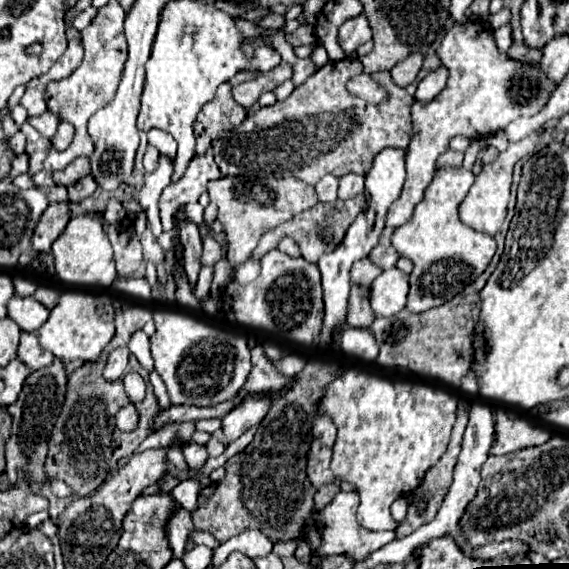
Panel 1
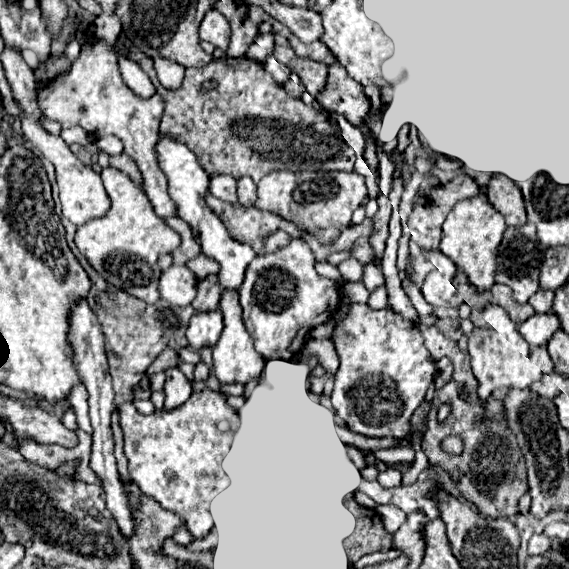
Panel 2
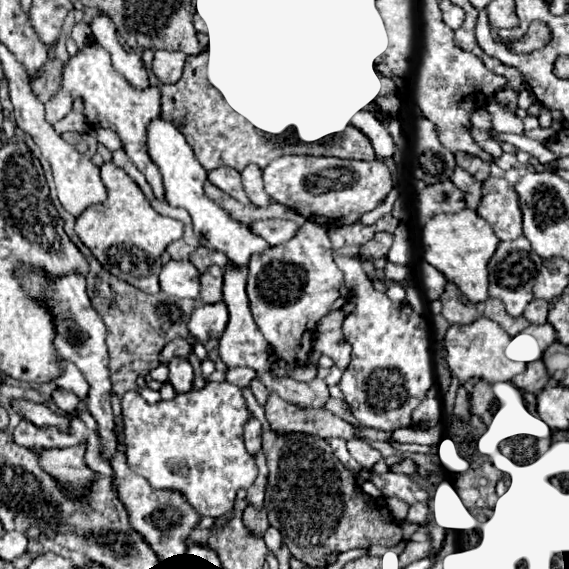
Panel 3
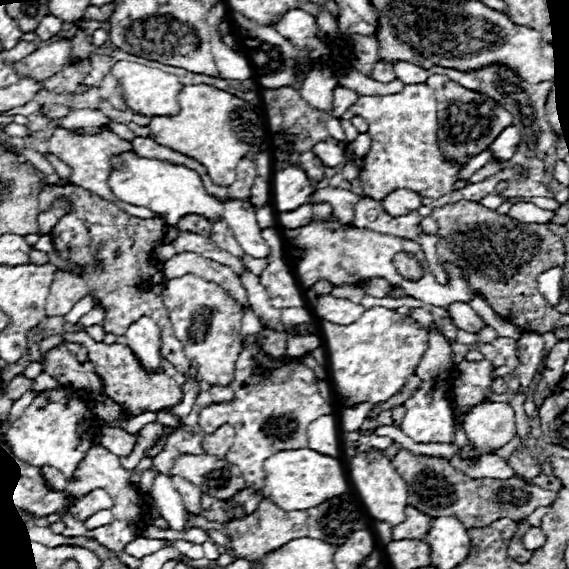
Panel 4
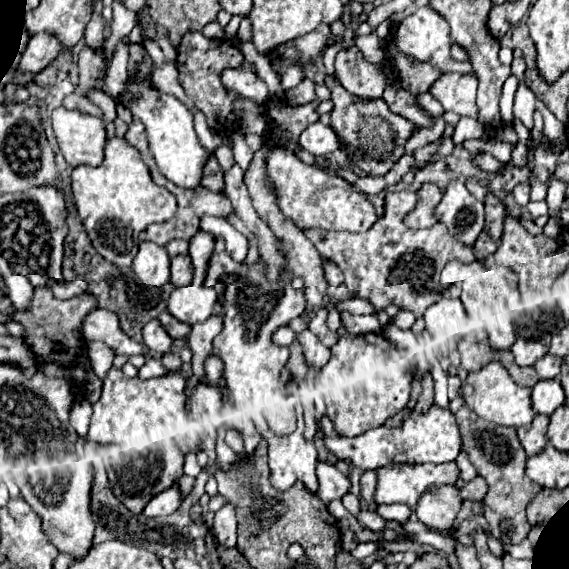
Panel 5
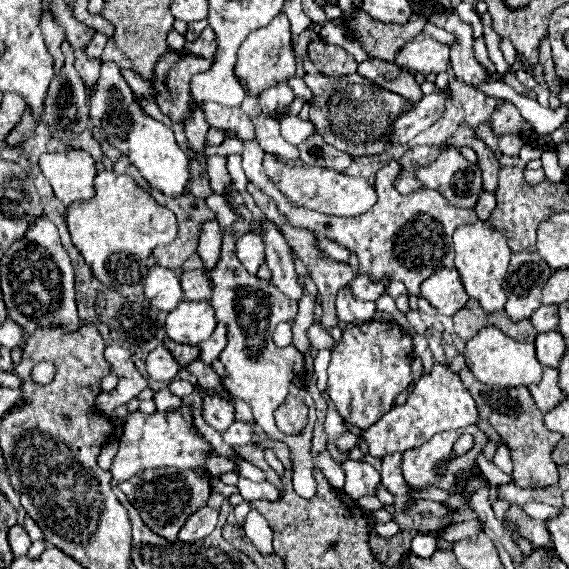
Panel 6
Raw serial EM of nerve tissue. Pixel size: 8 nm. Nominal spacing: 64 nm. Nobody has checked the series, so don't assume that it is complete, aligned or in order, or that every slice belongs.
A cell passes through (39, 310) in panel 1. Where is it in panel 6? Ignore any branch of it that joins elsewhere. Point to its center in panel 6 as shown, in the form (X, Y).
(550, 347)

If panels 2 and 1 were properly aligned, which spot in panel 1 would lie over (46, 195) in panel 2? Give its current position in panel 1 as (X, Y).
(525, 200)

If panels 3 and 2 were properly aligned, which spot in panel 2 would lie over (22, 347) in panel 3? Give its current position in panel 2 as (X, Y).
(24, 356)

